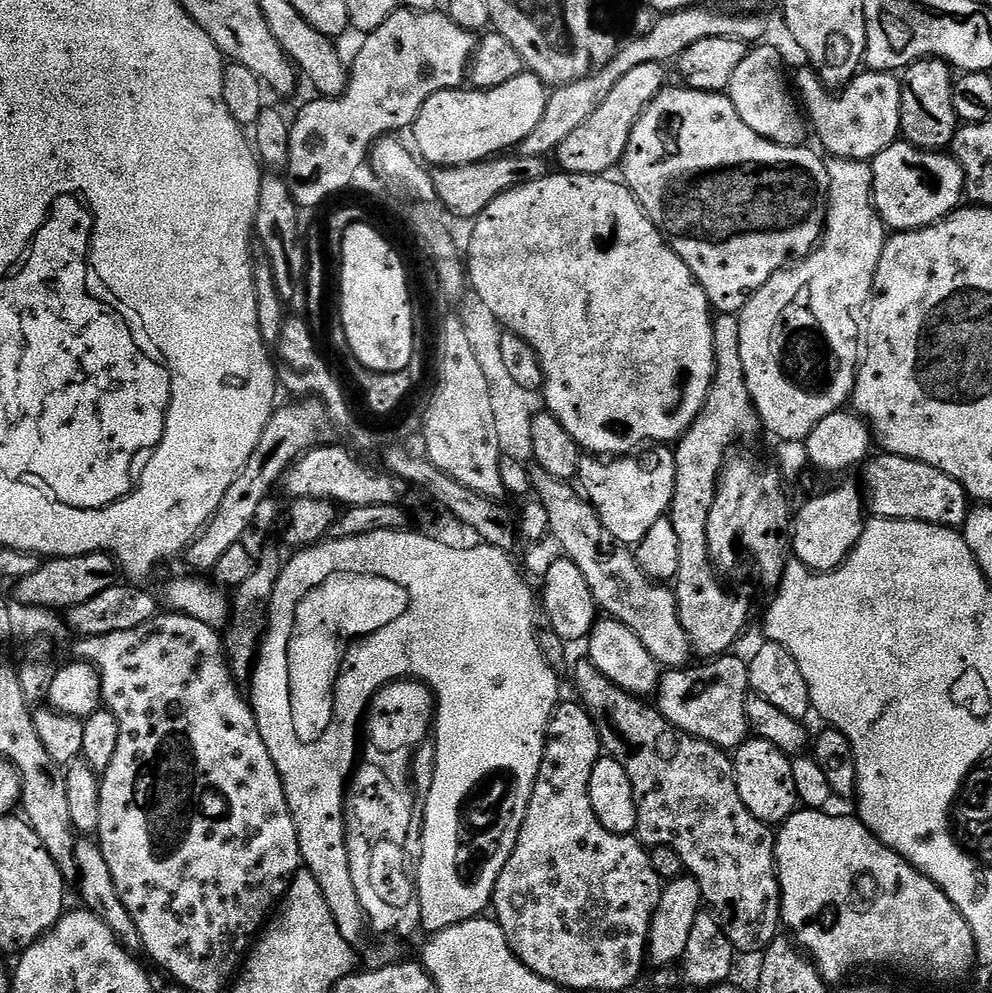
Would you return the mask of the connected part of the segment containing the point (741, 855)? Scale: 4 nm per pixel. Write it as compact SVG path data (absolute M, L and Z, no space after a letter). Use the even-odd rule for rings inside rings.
M587 658L577 662L572 680L580 695L577 696L579 703L598 721L601 749L613 756L630 778L638 810L636 839L649 849L673 848L678 858L682 858L687 875L698 882L703 903L722 926L726 938L730 938L733 949L740 954L763 953L782 928L780 883L776 878L776 832L742 806L733 757L710 741L697 740L668 724L657 707L610 682L610 678Z

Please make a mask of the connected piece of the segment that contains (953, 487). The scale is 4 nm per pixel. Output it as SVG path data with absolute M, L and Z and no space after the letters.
M873 455L863 465L862 495L866 508L881 520L917 520L934 526L959 529L970 511L970 497L966 489L950 474L942 474L926 462L905 456Z

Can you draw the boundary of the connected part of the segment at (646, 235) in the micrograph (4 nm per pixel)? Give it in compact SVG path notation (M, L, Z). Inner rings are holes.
M549 174L538 182L530 182L526 186L500 193L471 225L473 228L472 237L468 240L468 256L466 252L466 280L471 291L486 304L503 327L515 336L521 336L538 354L544 375L542 393L546 411L585 453L601 458L619 458L635 453L640 450L636 448L643 444L668 446L684 435L694 418L698 418L708 397L712 379L716 377L716 351L712 333L714 316L706 294L694 278L690 266L686 266L686 262L678 258L678 254L668 245L654 222L650 222L627 186L619 179L608 179L612 178L607 175Z

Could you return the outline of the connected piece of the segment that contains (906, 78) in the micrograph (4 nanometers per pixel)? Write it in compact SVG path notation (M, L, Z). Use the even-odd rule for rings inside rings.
M919 60L902 72L900 135L907 143L928 152L947 149L958 127L952 102L954 72L942 60Z

